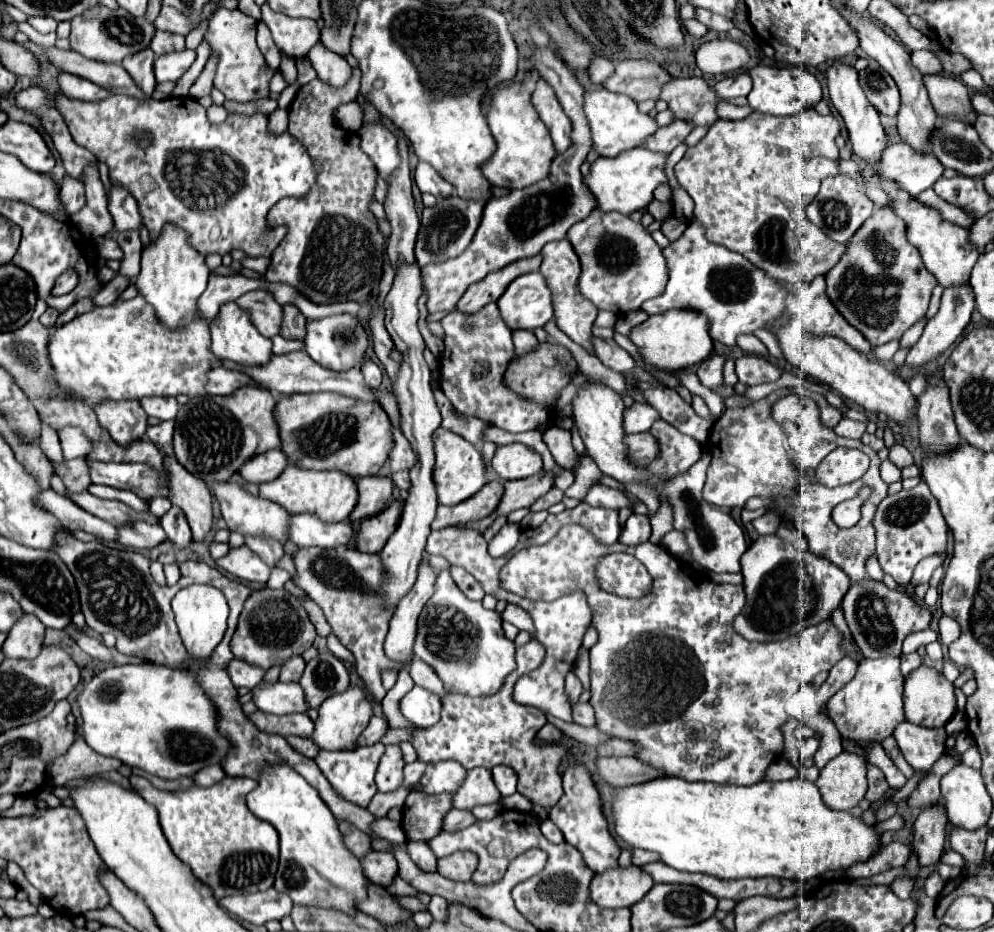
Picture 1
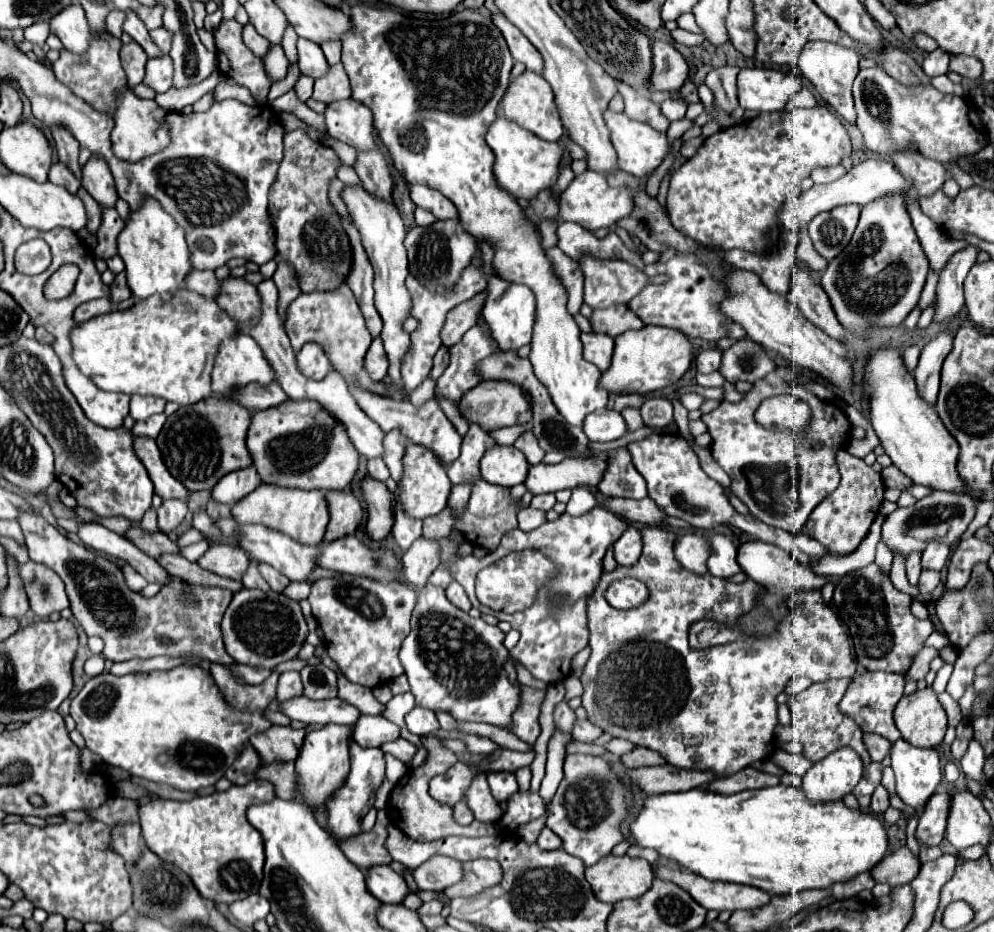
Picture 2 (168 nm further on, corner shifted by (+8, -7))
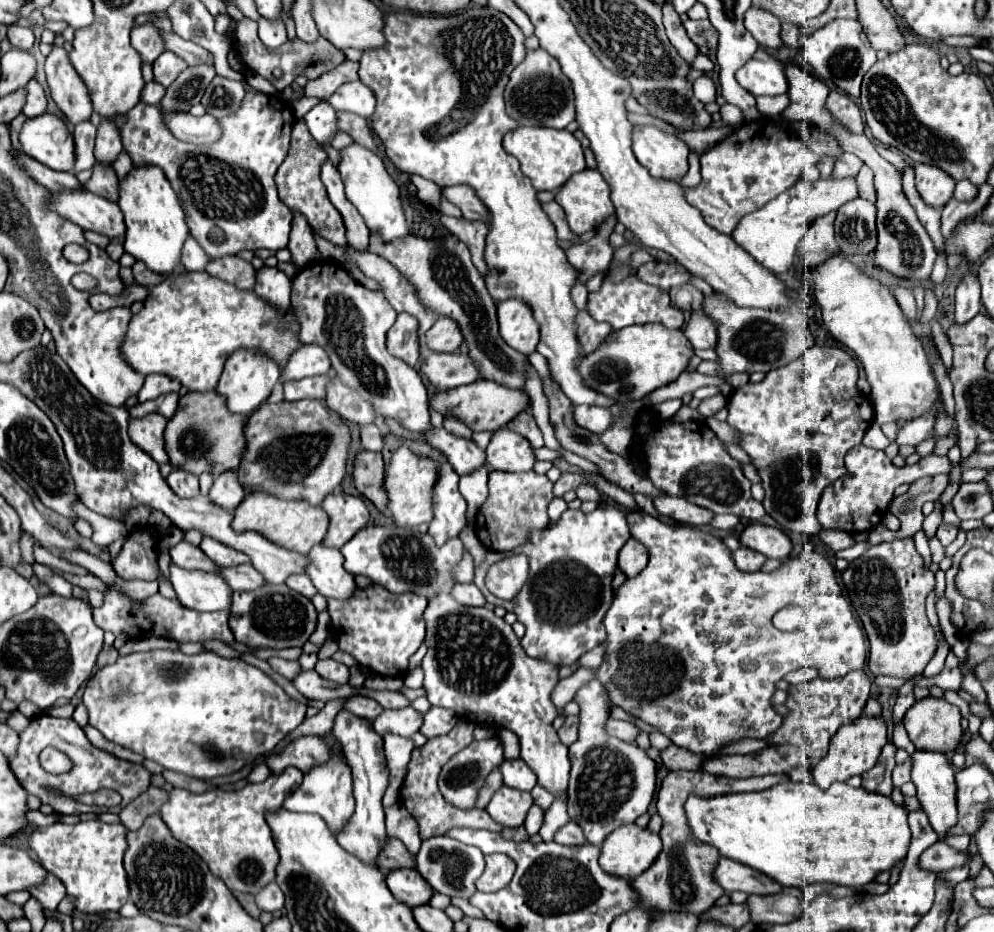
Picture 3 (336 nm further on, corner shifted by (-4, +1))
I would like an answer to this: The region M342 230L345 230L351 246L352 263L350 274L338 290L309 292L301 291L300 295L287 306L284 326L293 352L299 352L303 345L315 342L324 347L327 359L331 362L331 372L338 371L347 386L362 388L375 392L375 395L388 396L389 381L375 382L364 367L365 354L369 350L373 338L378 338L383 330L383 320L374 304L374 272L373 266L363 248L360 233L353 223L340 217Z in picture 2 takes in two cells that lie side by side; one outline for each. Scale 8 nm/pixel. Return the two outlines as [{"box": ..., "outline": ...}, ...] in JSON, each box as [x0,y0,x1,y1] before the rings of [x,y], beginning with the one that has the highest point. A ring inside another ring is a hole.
[{"box":[339,216,383,338],"outline":[[[340,216],[339,219],[342,230],[345,230],[350,240],[352,252],[350,274],[344,278],[344,282],[355,294],[371,336],[378,338],[383,330],[383,320],[381,320],[374,304],[373,266],[365,254],[365,248],[361,244],[360,233],[357,228],[349,219]]]},{"box":[283,282,390,395],"outline":[[[345,282],[338,290],[301,291],[294,302],[287,306],[283,320],[293,352],[299,352],[309,342],[318,343],[326,350],[327,359],[331,362],[331,372],[338,371],[347,386],[375,392],[375,395],[390,394],[389,381],[375,382],[364,367],[365,354],[373,342],[373,336],[368,331],[355,294]]]}]

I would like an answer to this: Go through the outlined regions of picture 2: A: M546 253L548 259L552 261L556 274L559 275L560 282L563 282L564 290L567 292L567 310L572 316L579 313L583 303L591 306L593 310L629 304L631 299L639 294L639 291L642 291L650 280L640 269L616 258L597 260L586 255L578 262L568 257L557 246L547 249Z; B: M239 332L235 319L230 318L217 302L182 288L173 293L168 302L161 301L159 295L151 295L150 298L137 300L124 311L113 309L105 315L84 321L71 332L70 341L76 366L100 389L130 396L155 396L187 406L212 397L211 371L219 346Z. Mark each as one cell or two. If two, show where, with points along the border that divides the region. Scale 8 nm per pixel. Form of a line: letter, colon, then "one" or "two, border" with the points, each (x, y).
A: two, border (578, 262), (583, 275), (584, 302)
B: one

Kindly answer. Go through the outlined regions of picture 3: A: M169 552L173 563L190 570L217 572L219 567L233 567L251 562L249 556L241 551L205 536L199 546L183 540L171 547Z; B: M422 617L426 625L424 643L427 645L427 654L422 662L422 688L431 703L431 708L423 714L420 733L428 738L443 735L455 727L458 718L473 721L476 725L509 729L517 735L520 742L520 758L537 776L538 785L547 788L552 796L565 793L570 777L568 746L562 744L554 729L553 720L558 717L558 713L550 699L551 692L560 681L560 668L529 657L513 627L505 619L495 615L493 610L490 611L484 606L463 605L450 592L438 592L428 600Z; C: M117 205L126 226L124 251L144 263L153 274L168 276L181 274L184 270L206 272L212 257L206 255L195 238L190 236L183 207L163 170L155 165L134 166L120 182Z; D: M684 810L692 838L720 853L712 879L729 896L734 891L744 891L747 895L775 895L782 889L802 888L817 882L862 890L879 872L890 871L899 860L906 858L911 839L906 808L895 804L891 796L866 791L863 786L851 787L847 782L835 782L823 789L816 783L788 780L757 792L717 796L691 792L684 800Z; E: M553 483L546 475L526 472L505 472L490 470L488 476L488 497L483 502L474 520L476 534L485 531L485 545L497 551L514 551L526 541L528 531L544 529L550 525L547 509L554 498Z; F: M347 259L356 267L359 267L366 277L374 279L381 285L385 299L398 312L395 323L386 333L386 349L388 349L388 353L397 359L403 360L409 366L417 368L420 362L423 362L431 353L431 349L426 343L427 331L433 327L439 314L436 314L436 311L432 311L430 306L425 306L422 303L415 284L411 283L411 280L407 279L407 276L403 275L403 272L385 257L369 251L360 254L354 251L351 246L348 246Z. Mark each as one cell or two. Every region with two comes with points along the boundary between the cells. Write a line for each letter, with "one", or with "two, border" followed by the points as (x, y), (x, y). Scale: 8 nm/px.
A: two, border (197, 546), (208, 556), (218, 567)
B: two, border (431, 706), (443, 706), (451, 710), (458, 717)
C: two, border (190, 236), (182, 245), (181, 261), (185, 269)
D: two, border (720, 857), (730, 858), (733, 861), (749, 866), (772, 878), (783, 888)
E: one
F: two, border (398, 313), (406, 312), (416, 319), (415, 335), (419, 345), (420, 361)

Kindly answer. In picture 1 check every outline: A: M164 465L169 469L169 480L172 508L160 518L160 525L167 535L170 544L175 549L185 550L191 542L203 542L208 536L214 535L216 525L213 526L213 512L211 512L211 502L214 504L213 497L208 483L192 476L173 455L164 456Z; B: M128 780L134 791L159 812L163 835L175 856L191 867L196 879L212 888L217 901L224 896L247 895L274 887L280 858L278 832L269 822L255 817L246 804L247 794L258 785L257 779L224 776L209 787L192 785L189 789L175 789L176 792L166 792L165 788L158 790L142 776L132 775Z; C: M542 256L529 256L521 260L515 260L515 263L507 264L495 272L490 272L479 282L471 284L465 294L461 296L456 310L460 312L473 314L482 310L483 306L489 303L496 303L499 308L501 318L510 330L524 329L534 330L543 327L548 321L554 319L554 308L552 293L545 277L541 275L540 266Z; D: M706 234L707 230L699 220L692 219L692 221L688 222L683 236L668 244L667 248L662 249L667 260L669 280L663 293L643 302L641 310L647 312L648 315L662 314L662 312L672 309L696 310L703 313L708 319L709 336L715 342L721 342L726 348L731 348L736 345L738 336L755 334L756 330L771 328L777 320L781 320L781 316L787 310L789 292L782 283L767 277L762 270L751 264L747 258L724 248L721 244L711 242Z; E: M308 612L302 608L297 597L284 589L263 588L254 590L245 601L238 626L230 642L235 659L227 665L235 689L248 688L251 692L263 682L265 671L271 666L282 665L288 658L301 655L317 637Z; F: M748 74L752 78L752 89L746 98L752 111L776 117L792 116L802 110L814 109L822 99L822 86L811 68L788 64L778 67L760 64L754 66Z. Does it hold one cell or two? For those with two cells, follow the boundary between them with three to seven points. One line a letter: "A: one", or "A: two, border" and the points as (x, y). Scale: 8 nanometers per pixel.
A: two, border (172, 506), (174, 505), (185, 516), (192, 540)
B: one
C: two, border (537, 272), (531, 271), (519, 275), (504, 290), (496, 300), (496, 303)
D: one
E: two, border (235, 659), (244, 659), (248, 663), (253, 663), (265, 670)
F: one

